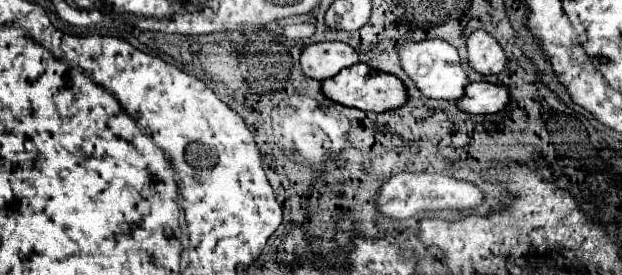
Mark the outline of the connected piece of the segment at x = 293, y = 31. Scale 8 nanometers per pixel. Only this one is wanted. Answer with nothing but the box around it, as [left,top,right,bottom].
[285,23,315,39]

